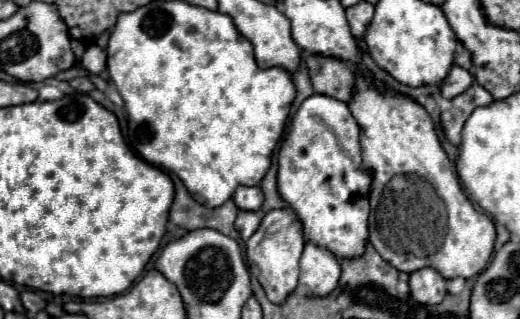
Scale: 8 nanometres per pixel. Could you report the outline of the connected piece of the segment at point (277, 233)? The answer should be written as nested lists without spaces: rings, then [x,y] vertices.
[[[272,209],[264,215],[256,233],[246,241],[246,263],[250,273],[260,281],[272,303],[282,303],[298,285],[298,261],[304,249],[302,223],[296,213],[286,209]]]

